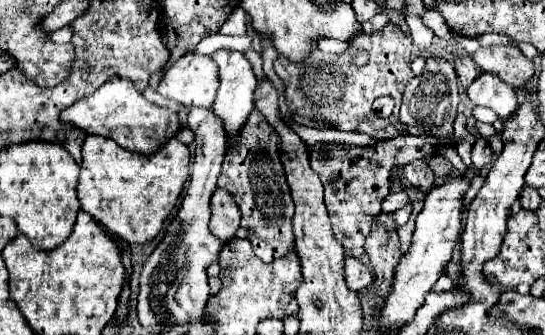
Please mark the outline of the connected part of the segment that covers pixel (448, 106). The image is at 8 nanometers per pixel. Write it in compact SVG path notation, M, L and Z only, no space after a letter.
M428 59L426 69L416 75L404 91L400 123L416 125L418 129L422 129L420 133L438 133L438 137L446 137L446 133L452 133L458 101L458 79L452 63L448 63L446 59Z

